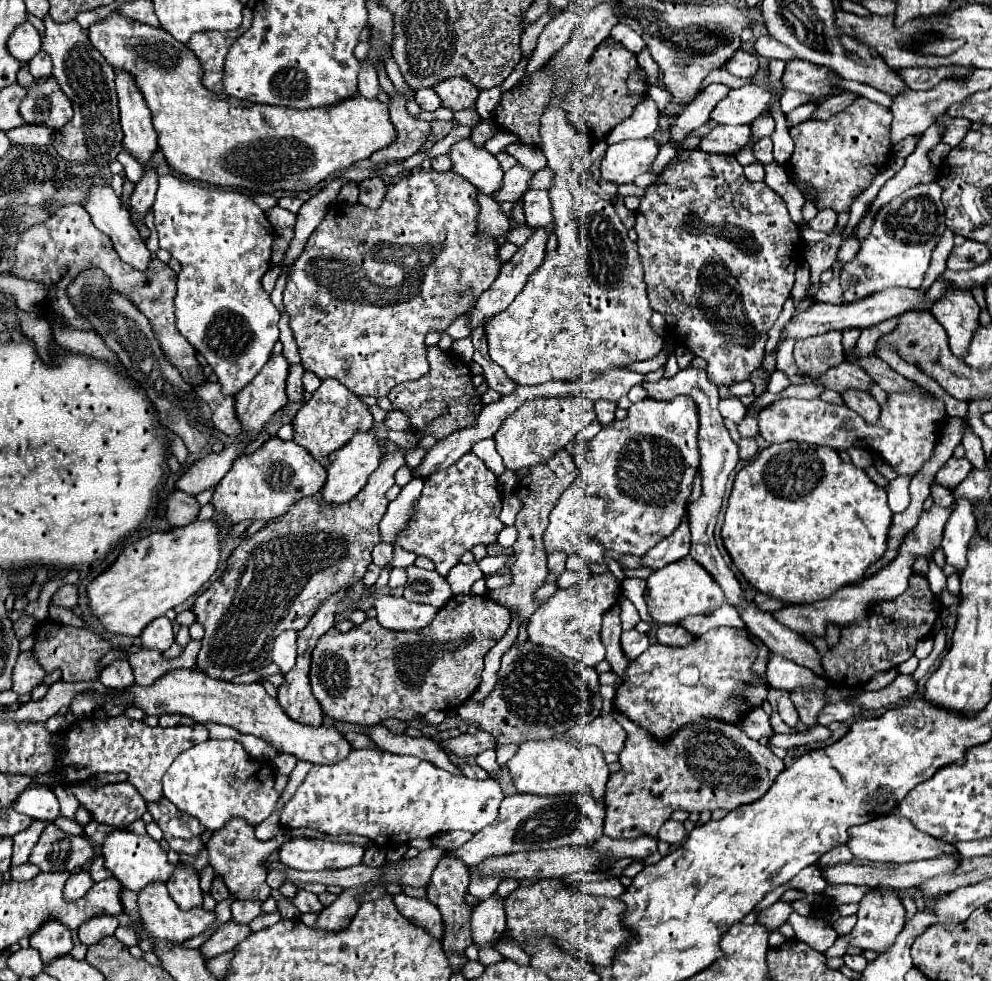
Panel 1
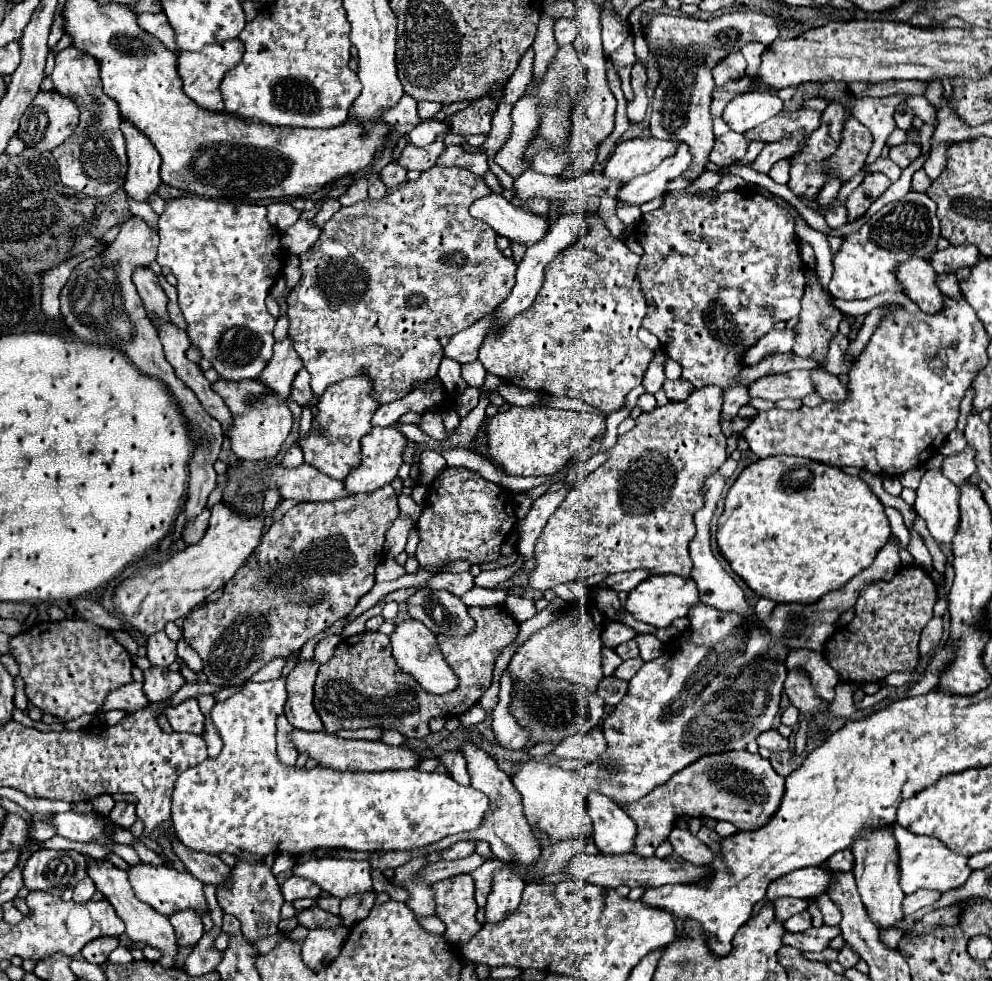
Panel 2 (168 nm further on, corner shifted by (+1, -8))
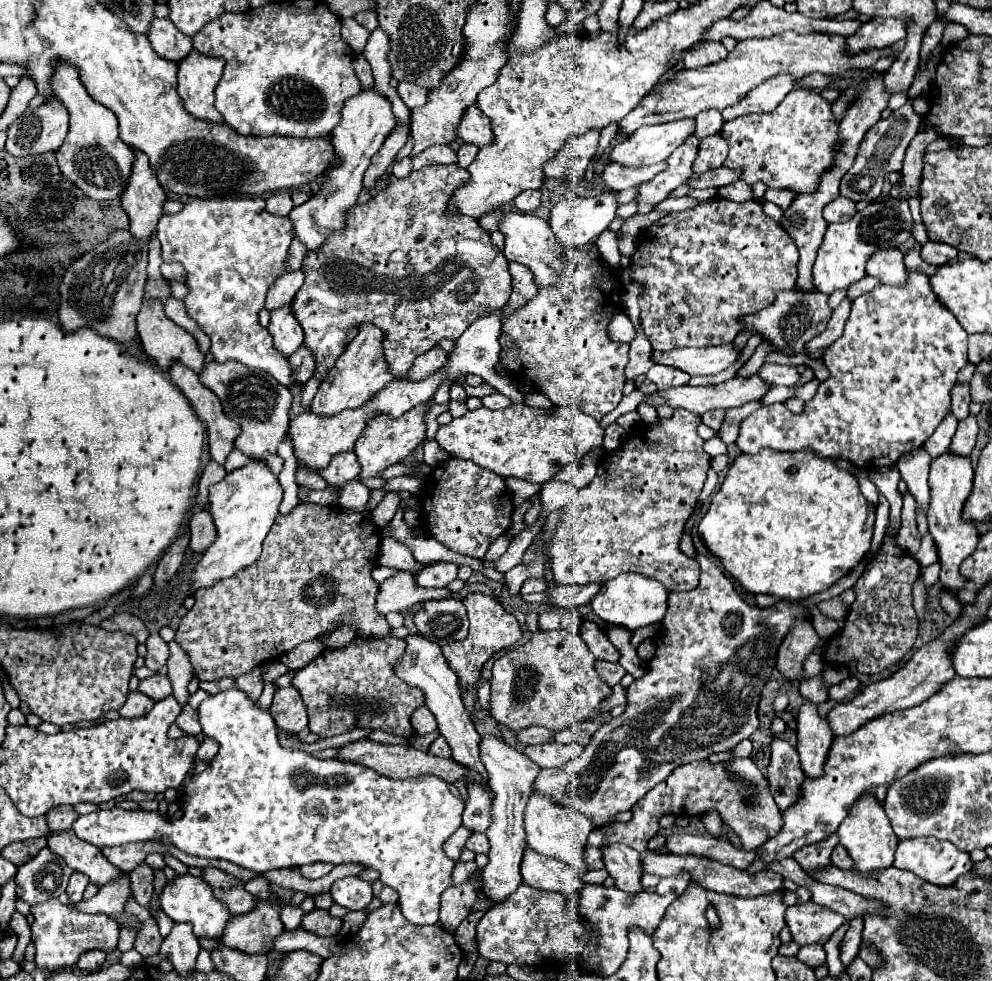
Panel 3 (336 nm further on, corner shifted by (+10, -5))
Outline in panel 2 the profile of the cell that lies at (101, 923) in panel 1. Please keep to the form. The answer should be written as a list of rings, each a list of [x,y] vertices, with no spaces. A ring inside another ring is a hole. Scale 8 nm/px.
[[[99,937],[97,941],[91,941],[89,945],[85,945],[85,949],[81,951],[83,959],[89,963],[105,963],[109,953],[119,945],[119,939],[115,937]]]

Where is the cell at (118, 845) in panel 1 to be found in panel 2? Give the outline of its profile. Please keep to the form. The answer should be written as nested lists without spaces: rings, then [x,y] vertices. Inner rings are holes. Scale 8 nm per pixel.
[[[143,863],[143,865],[131,865],[131,869],[127,873],[129,873],[129,881],[133,885],[135,895],[167,917],[177,913],[177,911],[183,911],[183,909],[191,909],[197,915],[209,913],[207,899],[203,893],[203,883],[197,877],[193,877],[189,871],[177,871],[177,869],[167,867],[167,865],[153,867],[153,865]]]

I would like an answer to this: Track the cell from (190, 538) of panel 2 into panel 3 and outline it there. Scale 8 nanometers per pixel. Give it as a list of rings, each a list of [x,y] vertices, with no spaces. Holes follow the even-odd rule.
[[[196,510],[188,522],[190,526],[190,550],[192,552],[204,552],[204,548],[210,546],[210,542],[214,542],[212,538],[216,536],[216,528],[214,522],[210,518],[208,510]]]

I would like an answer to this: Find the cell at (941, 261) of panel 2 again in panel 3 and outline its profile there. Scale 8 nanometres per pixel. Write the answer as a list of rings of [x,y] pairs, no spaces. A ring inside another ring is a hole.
[[[926,242],[920,250],[920,256],[924,262],[928,264],[936,264],[936,266],[942,266],[942,264],[948,264],[952,262],[956,256],[958,256],[958,250],[948,244],[938,244],[938,242]]]

